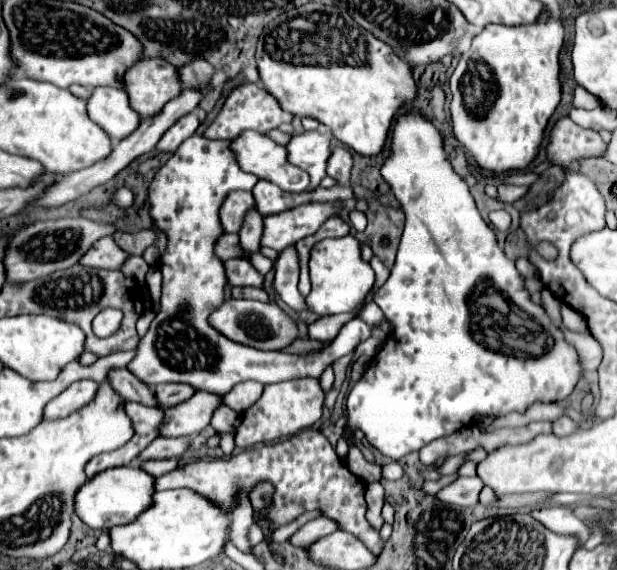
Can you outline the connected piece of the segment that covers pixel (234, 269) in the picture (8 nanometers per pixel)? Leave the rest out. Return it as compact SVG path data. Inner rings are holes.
M230 259L224 265L226 265L226 277L232 287L264 289L264 275L260 275L248 259Z

